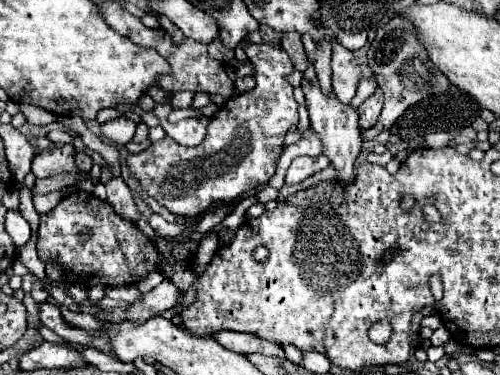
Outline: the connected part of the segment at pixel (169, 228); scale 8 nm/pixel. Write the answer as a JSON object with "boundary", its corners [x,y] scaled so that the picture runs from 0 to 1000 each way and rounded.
{"boundary":[[[316,571],[302,573],[298,584],[298,597],[314,624],[326,632],[358,629],[364,619],[368,619],[376,608],[374,600],[370,597],[338,595]]]}

